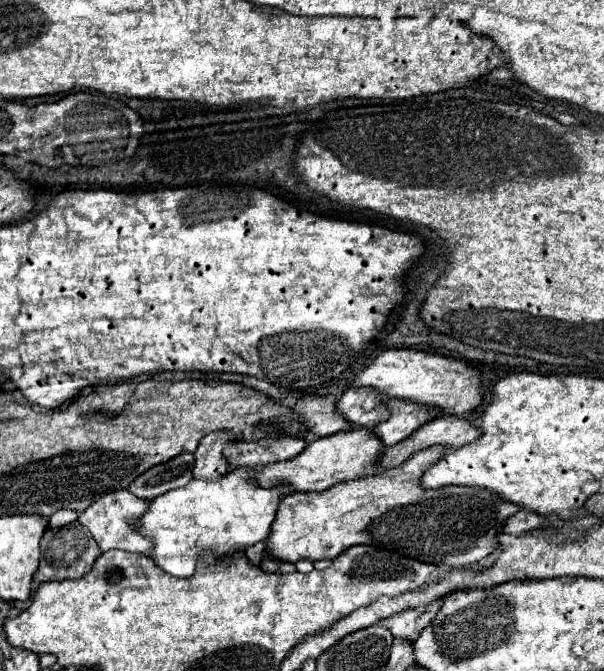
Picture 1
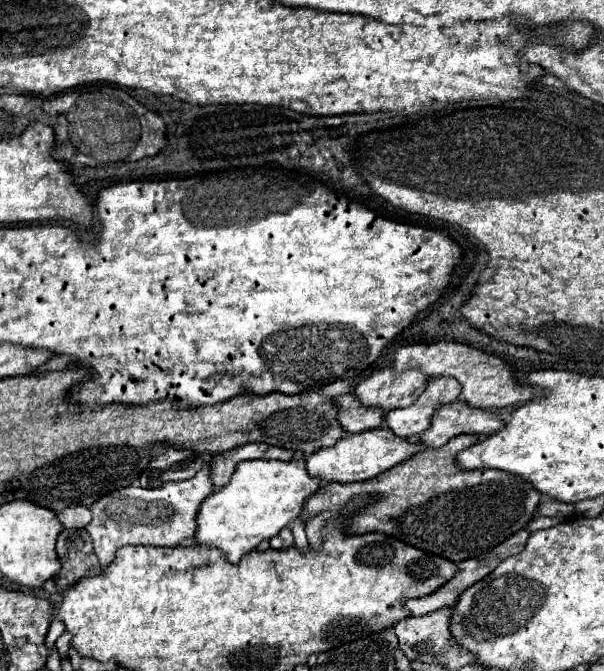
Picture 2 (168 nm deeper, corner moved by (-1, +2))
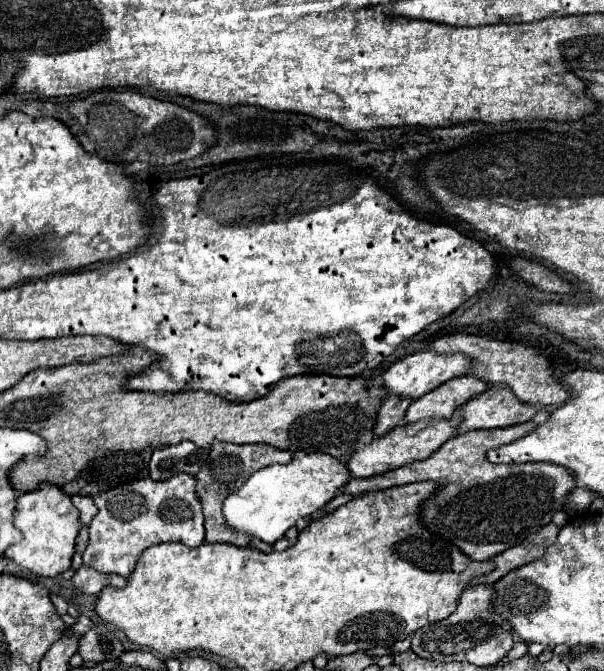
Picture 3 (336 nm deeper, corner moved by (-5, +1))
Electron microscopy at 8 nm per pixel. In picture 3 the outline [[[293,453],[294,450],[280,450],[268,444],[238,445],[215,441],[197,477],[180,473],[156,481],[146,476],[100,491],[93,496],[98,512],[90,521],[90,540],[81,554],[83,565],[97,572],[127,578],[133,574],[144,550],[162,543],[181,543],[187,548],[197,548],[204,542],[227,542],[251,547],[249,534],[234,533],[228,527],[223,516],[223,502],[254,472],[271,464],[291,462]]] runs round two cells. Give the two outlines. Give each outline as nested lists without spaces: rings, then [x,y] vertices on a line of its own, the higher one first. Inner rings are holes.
[[[215,441],[209,449],[207,462],[202,464],[197,474],[196,494],[202,504],[204,516],[205,542],[227,542],[239,547],[251,547],[252,537],[249,534],[234,533],[225,522],[223,502],[230,494],[236,492],[257,470],[271,464],[291,462],[294,450],[280,450],[268,444],[238,445],[229,442]]]
[[[176,474],[156,481],[152,477],[133,480],[93,496],[98,508],[90,521],[90,540],[83,551],[83,565],[125,578],[133,574],[144,550],[162,543],[181,543],[187,548],[197,548],[205,542],[202,504],[196,494],[197,477]]]

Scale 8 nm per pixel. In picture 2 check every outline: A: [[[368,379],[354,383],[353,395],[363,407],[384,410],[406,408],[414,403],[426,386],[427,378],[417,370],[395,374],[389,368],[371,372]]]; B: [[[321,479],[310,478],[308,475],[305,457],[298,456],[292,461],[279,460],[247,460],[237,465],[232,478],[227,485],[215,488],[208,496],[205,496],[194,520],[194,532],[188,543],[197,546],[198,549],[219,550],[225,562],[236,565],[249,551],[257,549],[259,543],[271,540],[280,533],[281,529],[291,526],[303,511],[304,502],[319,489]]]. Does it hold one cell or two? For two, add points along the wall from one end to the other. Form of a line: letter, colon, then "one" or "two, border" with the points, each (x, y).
A: one
B: one

